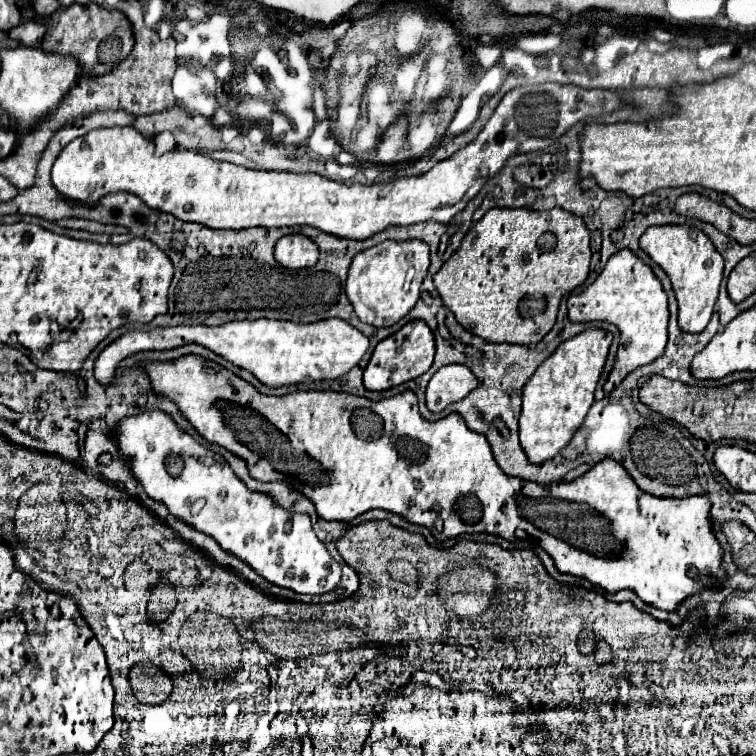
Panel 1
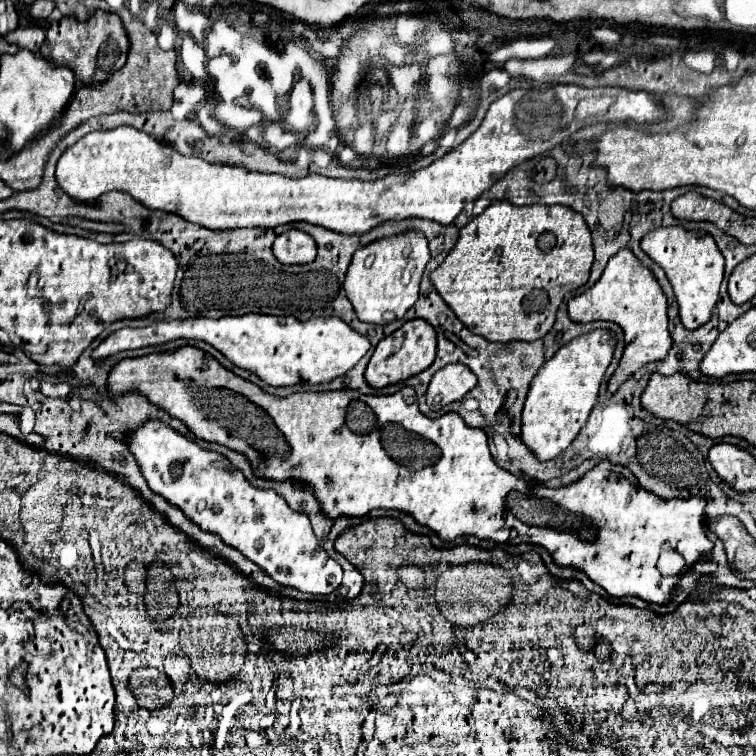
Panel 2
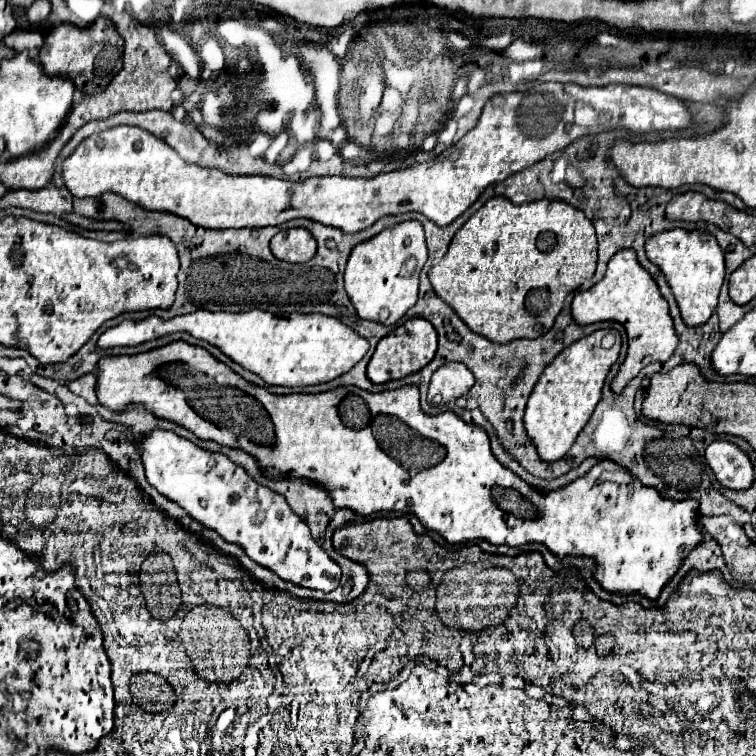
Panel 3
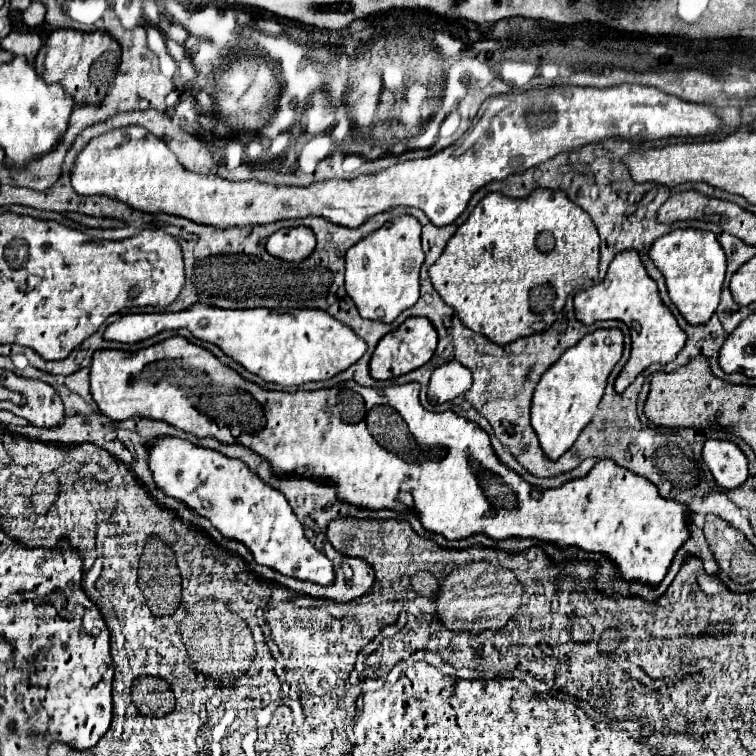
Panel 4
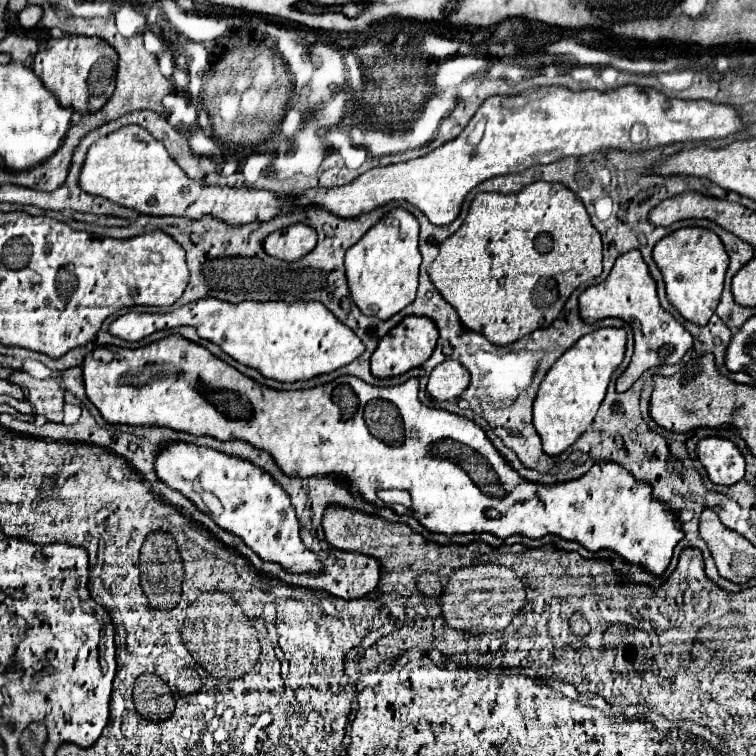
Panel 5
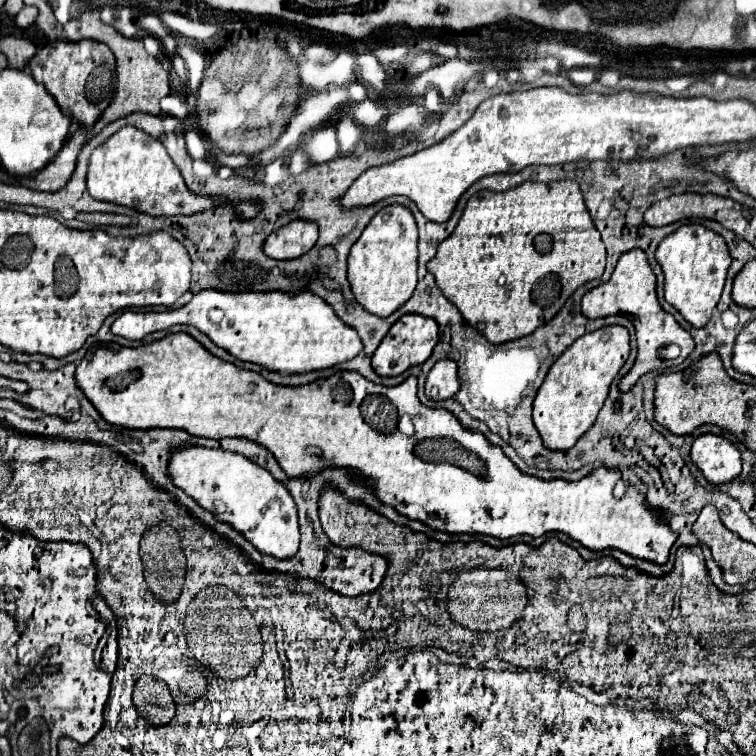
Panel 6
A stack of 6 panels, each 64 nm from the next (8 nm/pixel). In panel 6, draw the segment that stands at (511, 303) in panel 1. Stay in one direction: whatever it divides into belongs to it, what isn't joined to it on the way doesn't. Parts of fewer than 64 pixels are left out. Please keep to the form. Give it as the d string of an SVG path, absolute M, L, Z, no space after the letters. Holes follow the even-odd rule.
M574 180L566 182L522 182L504 192L480 190L476 192L454 232L440 242L436 256L428 262L438 288L462 312L490 344L508 342L532 334L540 324L544 326L574 290L604 274L606 248L596 230L590 212L584 204L580 186Z

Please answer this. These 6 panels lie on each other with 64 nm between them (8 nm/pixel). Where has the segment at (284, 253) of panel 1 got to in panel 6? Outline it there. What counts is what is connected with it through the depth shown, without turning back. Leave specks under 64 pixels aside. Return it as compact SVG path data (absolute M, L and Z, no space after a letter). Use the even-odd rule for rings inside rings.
M292 220L280 230L272 232L264 242L264 252L276 260L290 260L306 254L318 238L318 224L312 220Z

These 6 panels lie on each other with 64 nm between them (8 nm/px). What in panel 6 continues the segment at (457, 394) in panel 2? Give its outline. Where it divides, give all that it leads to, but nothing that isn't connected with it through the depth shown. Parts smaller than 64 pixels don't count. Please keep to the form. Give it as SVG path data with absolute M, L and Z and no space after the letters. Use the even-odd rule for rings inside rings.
M450 358L438 360L426 378L426 396L432 400L446 400L452 398L458 388L460 382L456 376L456 362Z

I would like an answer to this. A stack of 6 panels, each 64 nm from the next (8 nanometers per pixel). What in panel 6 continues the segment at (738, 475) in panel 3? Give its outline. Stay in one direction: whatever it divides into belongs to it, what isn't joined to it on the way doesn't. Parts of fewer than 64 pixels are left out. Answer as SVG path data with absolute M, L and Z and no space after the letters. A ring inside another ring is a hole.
M700 434L692 444L690 458L710 484L734 480L742 468L740 452L734 444L716 434Z

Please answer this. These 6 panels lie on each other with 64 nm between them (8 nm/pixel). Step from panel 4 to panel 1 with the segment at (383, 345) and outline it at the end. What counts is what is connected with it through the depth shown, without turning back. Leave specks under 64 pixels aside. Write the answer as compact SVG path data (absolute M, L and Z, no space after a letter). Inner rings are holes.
M424 320L408 322L396 334L378 342L378 346L374 348L372 358L364 370L364 386L368 390L376 390L376 392L388 390L392 386L414 380L420 374L428 372L428 368L432 366L432 360L434 360L434 334L432 334L432 330L428 328L428 324L424 324Z

